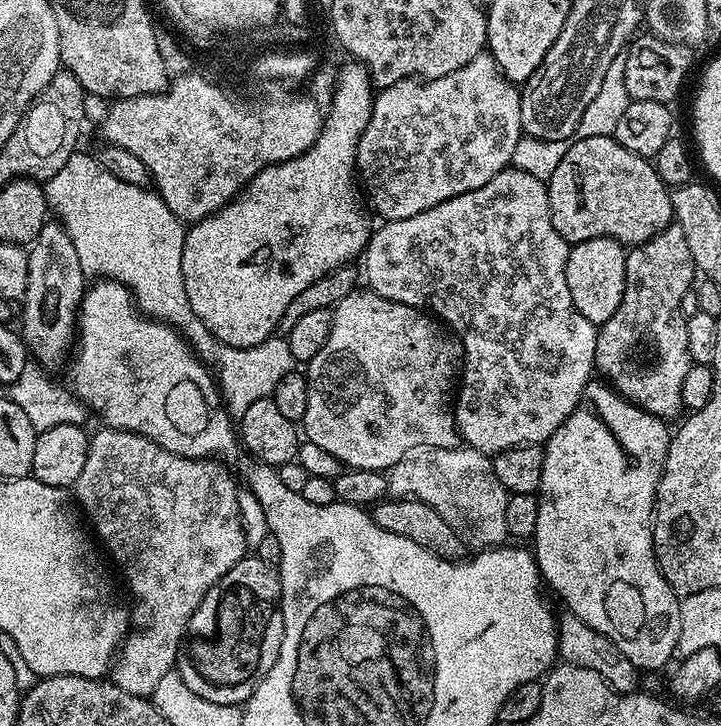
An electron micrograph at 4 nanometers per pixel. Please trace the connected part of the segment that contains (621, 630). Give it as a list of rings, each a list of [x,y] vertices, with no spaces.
[[[589,382],[576,408],[543,445],[542,482],[538,489],[538,526],[534,555],[543,583],[564,599],[564,608],[598,630],[637,670],[660,668],[677,655],[680,601],[661,574],[652,549],[652,510],[656,483],[666,462],[670,428],[659,416],[622,398],[607,383]]]

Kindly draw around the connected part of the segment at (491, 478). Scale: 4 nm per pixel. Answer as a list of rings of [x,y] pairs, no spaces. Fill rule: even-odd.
[[[418,446],[410,450],[393,468],[387,469],[388,491],[393,497],[426,502],[459,536],[480,550],[500,546],[509,539],[506,530],[506,502],[510,495],[498,482],[492,461],[485,453],[467,446],[435,448]]]

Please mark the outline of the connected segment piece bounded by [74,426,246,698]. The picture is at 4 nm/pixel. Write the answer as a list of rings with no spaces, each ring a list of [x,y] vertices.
[[[104,426],[101,429],[101,432],[95,433],[93,431],[91,433],[88,441],[88,453],[86,454],[86,466],[82,466],[82,474],[78,474],[74,485],[74,500],[78,505],[79,511],[86,517],[95,539],[99,541],[102,548],[102,543],[104,543],[105,549],[103,548],[103,551],[105,553],[108,551],[112,555],[113,562],[120,567],[120,572],[124,575],[125,582],[128,583],[128,592],[132,595],[133,604],[130,604],[130,627],[110,669],[110,679],[112,683],[117,684],[122,690],[126,690],[126,694],[148,698],[151,697],[154,686],[158,686],[158,682],[163,676],[175,669],[176,660],[180,656],[180,646],[184,643],[184,635],[188,629],[188,623],[194,614],[194,610],[198,610],[202,598],[206,598],[208,591],[218,583],[222,578],[222,574],[226,574],[226,570],[230,570],[239,560],[244,559],[246,555],[244,527],[242,526],[240,507],[236,497],[238,485],[236,485],[235,478],[223,468],[225,465],[217,462],[215,459],[191,460],[166,450],[160,444],[155,444],[150,438],[139,436],[133,432],[125,432],[123,428]]]

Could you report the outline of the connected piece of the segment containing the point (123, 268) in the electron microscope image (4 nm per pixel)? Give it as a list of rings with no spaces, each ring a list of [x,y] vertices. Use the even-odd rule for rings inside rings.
[[[77,154],[66,162],[66,166],[62,166],[62,170],[58,170],[58,174],[54,174],[54,178],[47,180],[44,193],[55,219],[69,232],[84,273],[92,278],[107,278],[125,284],[145,317],[171,324],[191,344],[193,352],[212,373],[216,387],[224,397],[224,407],[232,417],[239,418],[246,414],[246,409],[253,402],[269,399],[278,382],[282,382],[282,378],[297,367],[298,361],[294,354],[290,354],[290,346],[283,335],[273,334],[258,346],[235,348],[221,344],[214,334],[210,334],[210,330],[206,330],[206,326],[202,326],[198,314],[194,314],[190,306],[190,298],[186,298],[186,286],[182,282],[185,225],[155,191],[130,186],[130,182],[118,182],[114,174],[106,174],[106,170],[98,166],[95,155]]]

